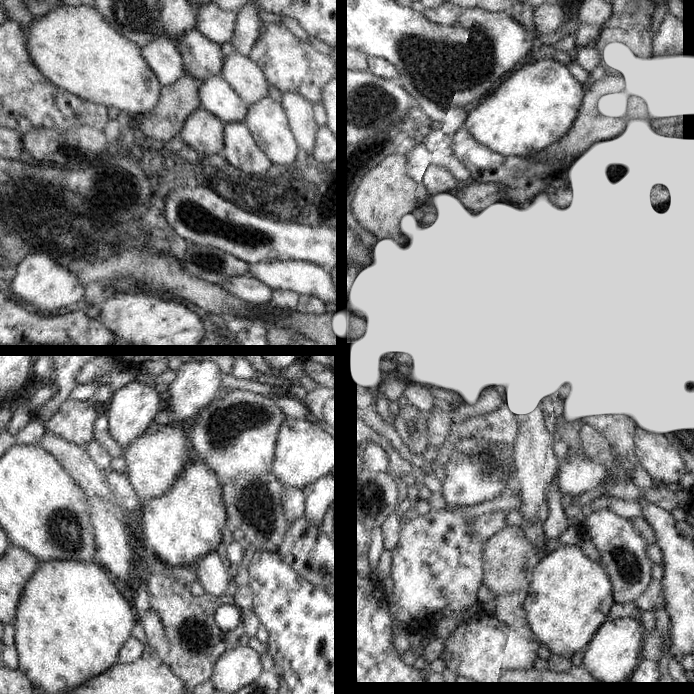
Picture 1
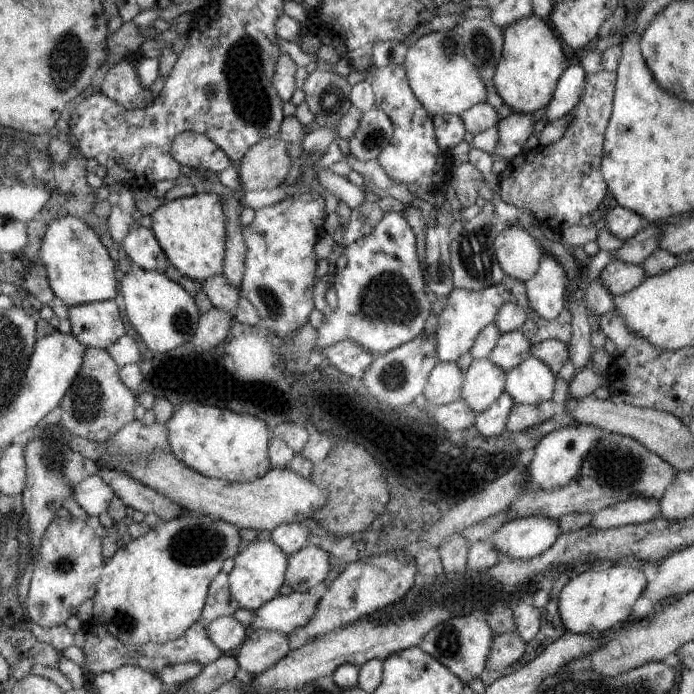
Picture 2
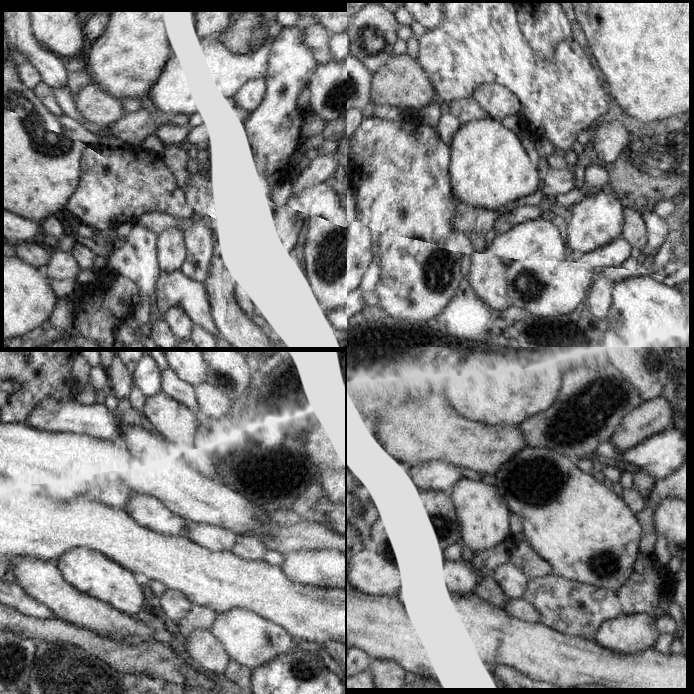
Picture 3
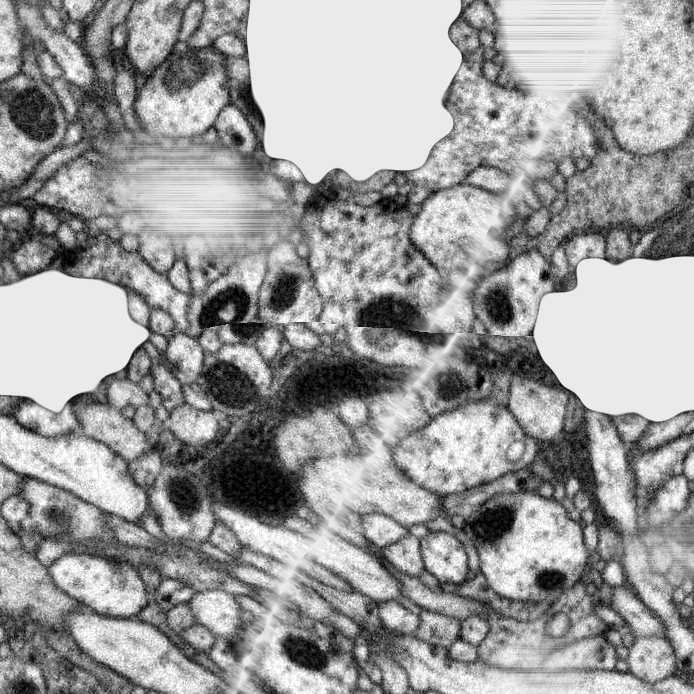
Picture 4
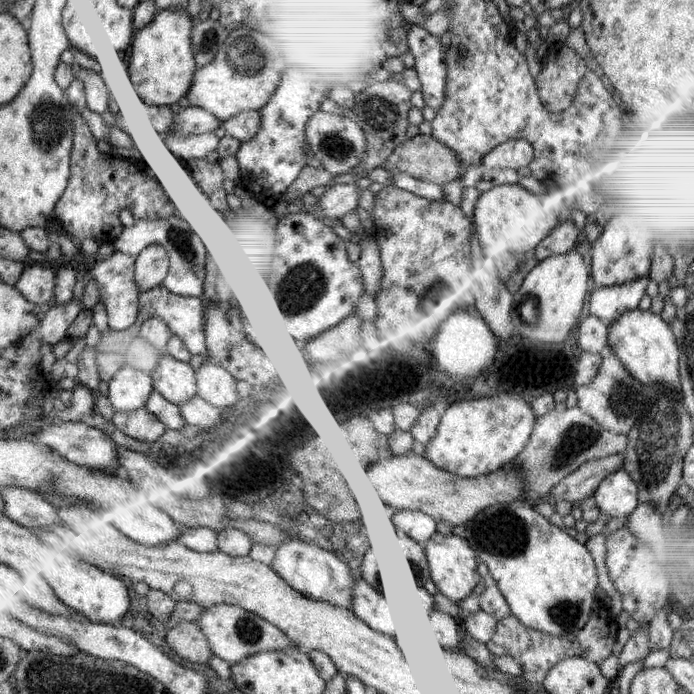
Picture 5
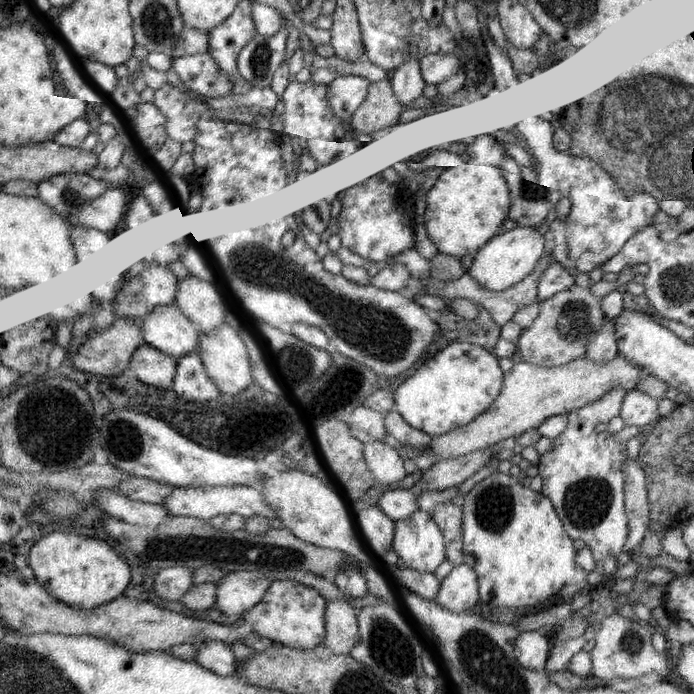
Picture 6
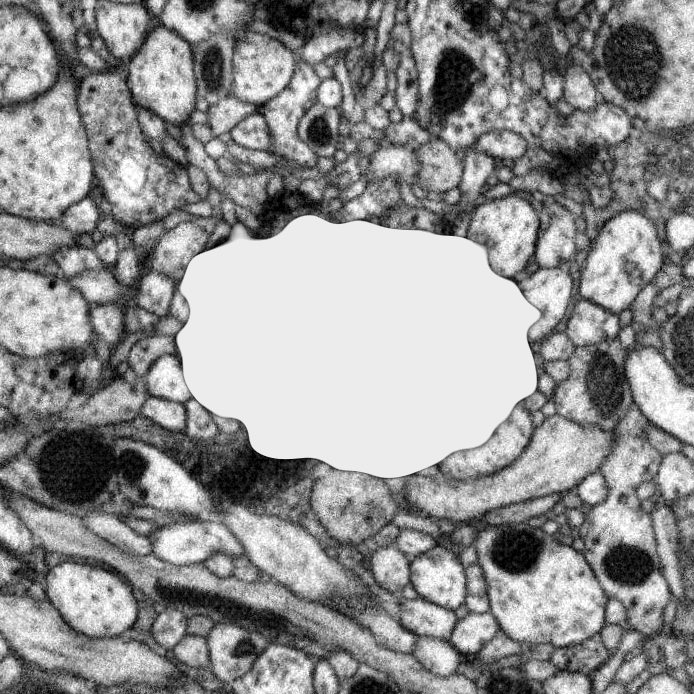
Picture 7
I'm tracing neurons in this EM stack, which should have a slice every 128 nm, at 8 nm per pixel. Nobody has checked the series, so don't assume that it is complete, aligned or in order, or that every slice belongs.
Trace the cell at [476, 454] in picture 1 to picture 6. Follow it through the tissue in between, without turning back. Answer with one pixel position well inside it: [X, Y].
[348, 32]

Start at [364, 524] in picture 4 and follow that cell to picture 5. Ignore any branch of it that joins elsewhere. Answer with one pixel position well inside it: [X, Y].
[418, 526]

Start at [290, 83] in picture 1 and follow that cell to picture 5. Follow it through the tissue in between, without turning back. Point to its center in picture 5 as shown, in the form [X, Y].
[187, 316]

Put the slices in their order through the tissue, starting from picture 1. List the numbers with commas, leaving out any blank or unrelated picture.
1, 6, 7, 2, 5, 3, 4

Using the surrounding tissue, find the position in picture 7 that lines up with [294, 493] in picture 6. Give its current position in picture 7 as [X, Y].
[285, 546]

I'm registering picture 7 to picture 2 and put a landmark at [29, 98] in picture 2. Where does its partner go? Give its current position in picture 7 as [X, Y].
[664, 98]

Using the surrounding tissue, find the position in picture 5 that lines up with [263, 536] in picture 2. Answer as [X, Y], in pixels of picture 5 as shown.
[448, 529]

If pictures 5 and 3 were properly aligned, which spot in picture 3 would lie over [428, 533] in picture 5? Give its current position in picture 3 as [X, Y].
[460, 483]

